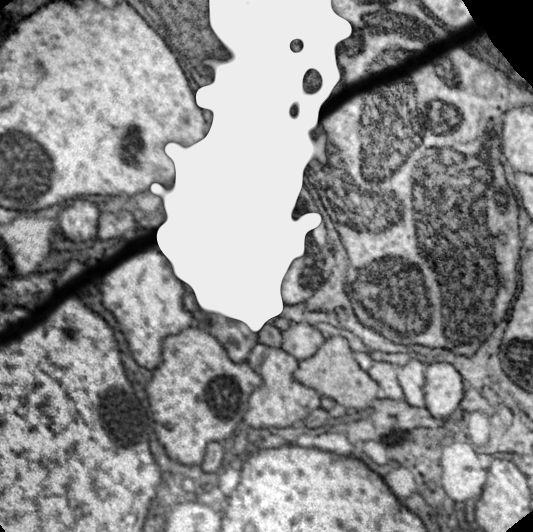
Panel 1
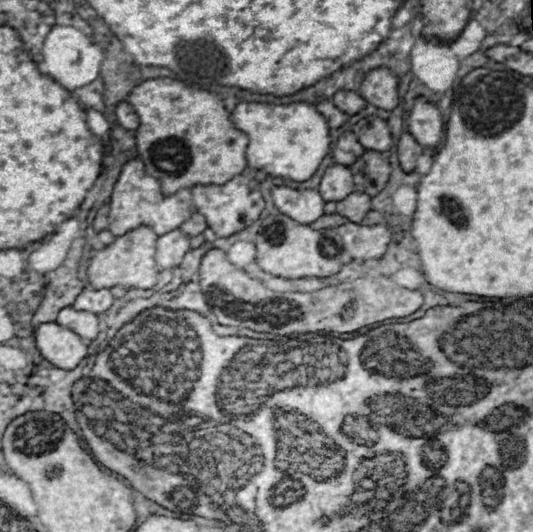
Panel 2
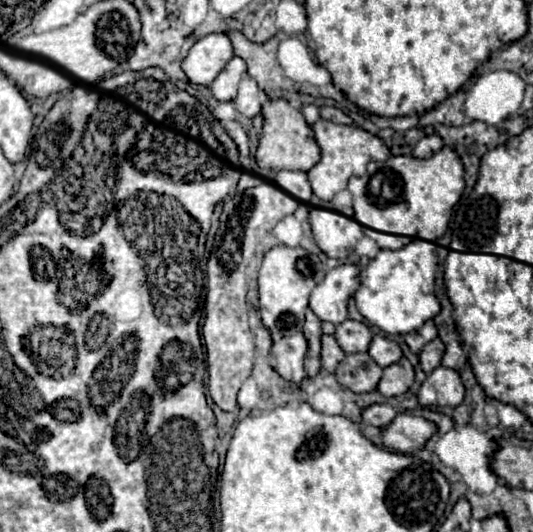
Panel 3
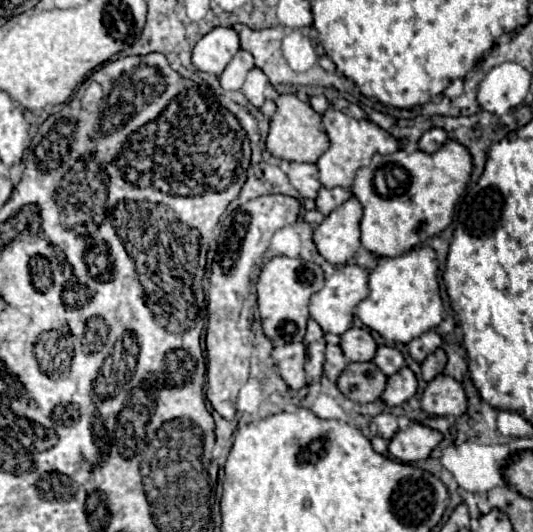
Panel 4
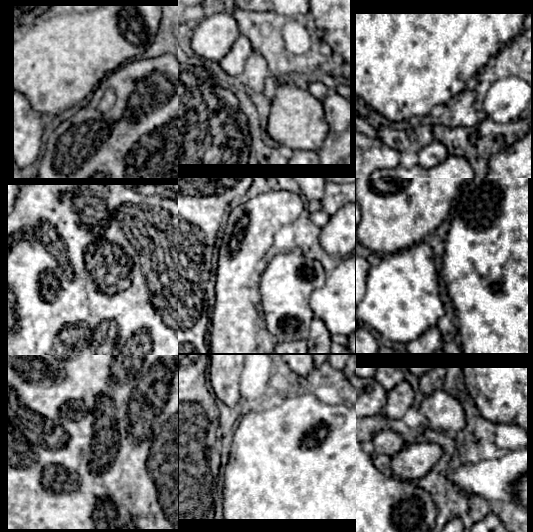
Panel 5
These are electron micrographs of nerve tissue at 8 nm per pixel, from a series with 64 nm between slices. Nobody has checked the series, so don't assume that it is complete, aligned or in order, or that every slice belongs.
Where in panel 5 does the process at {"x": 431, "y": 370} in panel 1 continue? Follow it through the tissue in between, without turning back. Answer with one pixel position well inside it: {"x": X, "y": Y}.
{"x": 216, "y": 36}

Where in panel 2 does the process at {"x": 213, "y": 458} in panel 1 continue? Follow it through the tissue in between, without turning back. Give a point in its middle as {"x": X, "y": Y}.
{"x": 125, "y": 115}

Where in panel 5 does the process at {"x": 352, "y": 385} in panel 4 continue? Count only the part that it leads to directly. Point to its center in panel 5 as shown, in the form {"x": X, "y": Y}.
{"x": 360, "y": 397}

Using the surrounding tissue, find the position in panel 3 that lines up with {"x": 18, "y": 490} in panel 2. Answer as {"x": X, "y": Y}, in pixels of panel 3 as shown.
{"x": 59, "y": 16}

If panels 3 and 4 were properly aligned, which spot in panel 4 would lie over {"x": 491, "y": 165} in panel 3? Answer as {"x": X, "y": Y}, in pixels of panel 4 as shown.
{"x": 493, "y": 159}

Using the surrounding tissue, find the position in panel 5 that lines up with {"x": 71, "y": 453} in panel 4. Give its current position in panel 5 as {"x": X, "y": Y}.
{"x": 78, "y": 450}

